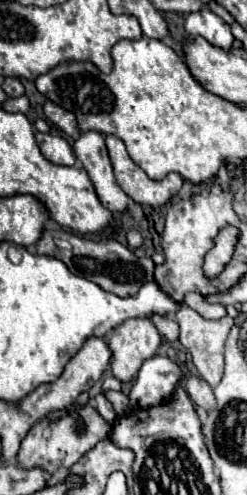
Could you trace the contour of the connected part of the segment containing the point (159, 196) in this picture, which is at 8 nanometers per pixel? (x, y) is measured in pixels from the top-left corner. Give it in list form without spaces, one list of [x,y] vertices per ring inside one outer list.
[[[106,135],[106,149],[114,167],[118,185],[128,197],[140,205],[164,205],[168,203],[182,187],[182,177],[178,173],[168,173],[162,181],[150,179],[128,155],[126,145],[114,137]]]

